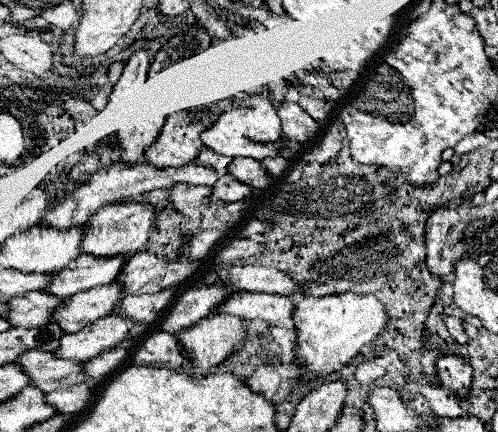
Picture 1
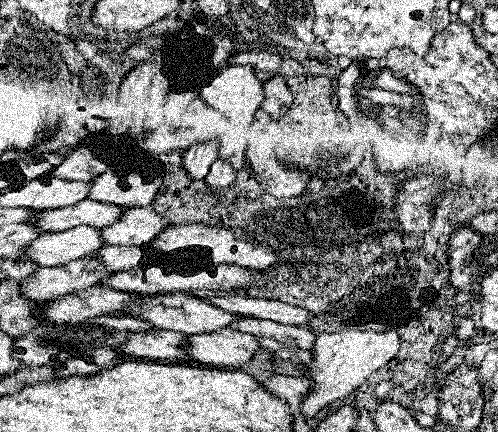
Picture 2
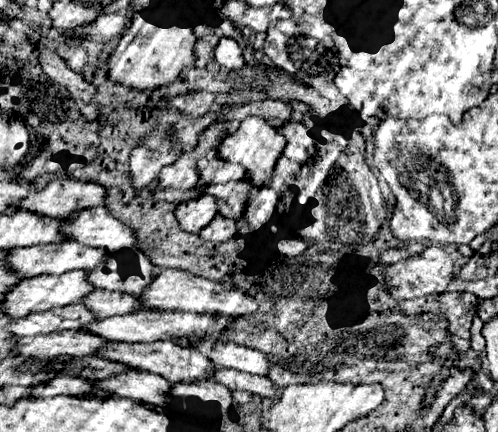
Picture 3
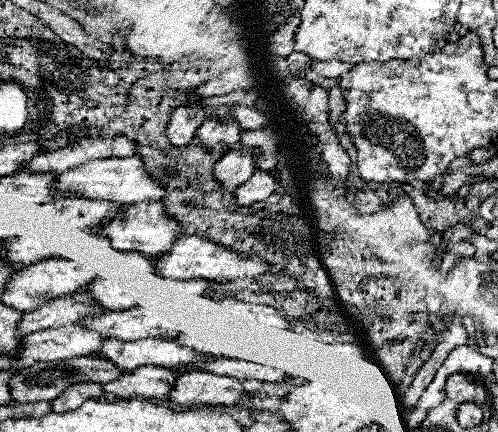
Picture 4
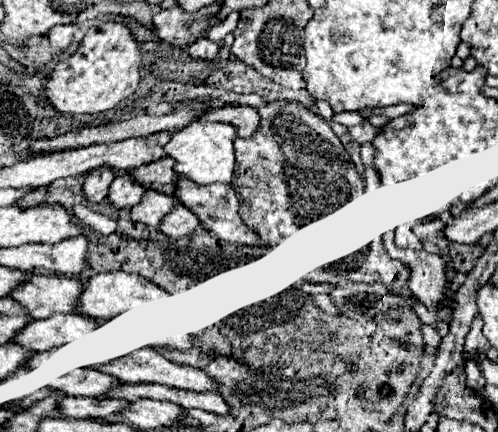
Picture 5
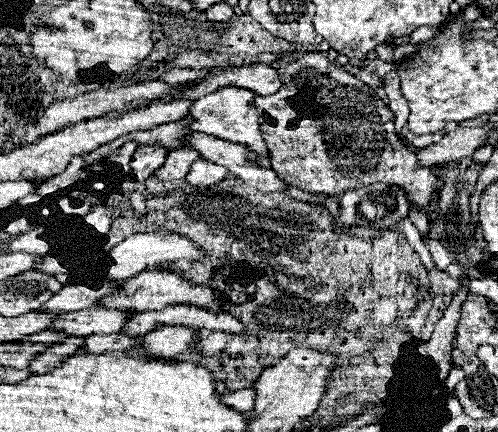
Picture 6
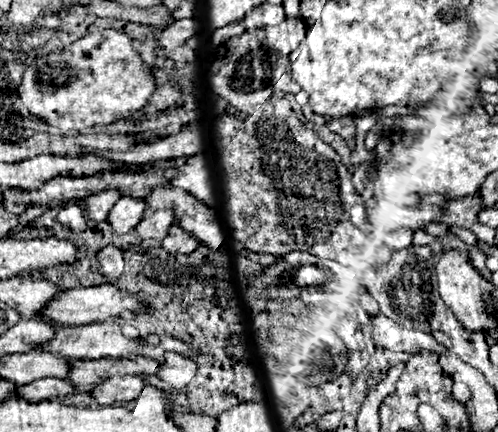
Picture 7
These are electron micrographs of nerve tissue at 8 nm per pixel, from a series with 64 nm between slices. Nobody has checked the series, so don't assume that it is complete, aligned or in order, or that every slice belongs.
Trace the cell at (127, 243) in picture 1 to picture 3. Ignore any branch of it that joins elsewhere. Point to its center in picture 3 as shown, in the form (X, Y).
(94, 226)

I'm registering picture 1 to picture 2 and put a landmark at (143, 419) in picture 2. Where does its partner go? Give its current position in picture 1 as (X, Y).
(133, 424)

